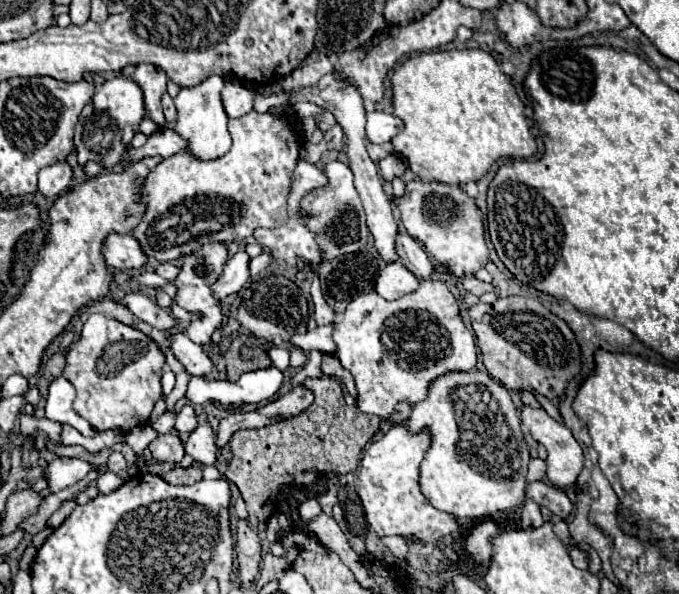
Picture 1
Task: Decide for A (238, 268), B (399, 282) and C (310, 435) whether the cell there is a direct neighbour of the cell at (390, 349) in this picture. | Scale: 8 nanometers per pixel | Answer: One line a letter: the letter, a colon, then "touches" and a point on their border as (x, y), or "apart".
A: apart
B: touches (396, 298)
C: touches (367, 412)

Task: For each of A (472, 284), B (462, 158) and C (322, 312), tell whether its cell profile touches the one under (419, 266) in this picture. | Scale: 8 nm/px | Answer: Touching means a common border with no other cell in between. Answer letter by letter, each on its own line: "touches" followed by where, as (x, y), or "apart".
A: apart
B: apart
C: apart

